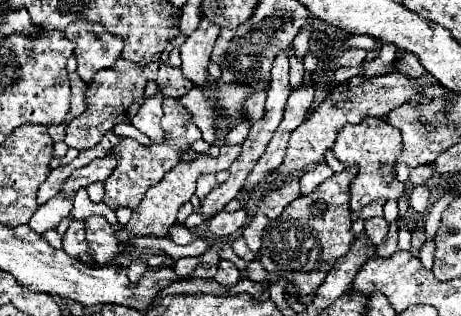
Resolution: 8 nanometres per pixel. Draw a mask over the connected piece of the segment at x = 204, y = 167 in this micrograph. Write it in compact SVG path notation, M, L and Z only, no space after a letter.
M222 146L220 150L220 156L218 158L210 158L206 154L198 154L194 162L188 162L188 164L178 164L174 170L170 170L162 182L158 182L156 186L152 186L146 196L142 198L140 206L136 208L136 212L132 212L132 218L128 224L124 224L118 232L116 232L116 238L118 238L118 244L124 248L124 252L130 252L132 246L132 238L136 236L168 236L168 230L172 224L176 224L176 214L180 210L180 206L184 202L188 202L196 190L196 178L200 174L216 174L220 170L228 170L228 166L238 158L240 154L240 146Z

